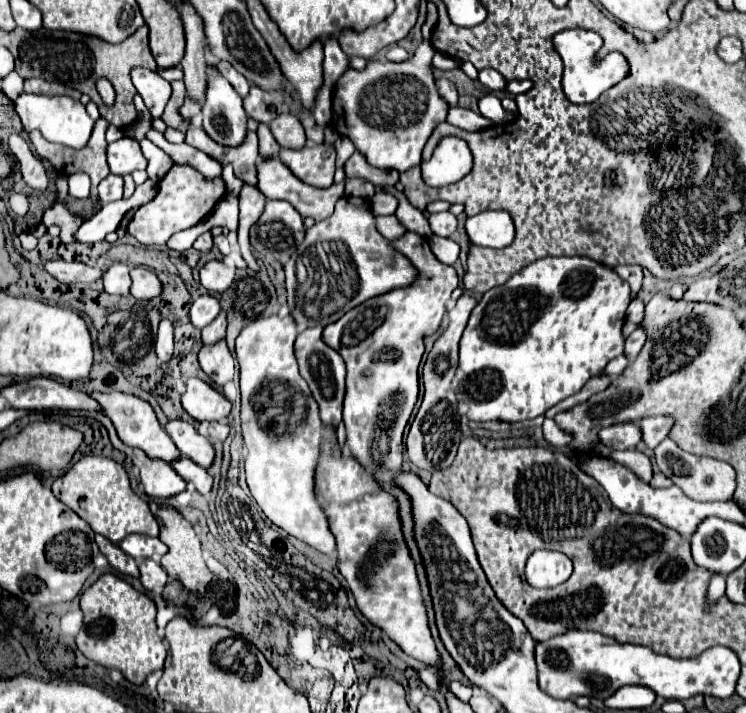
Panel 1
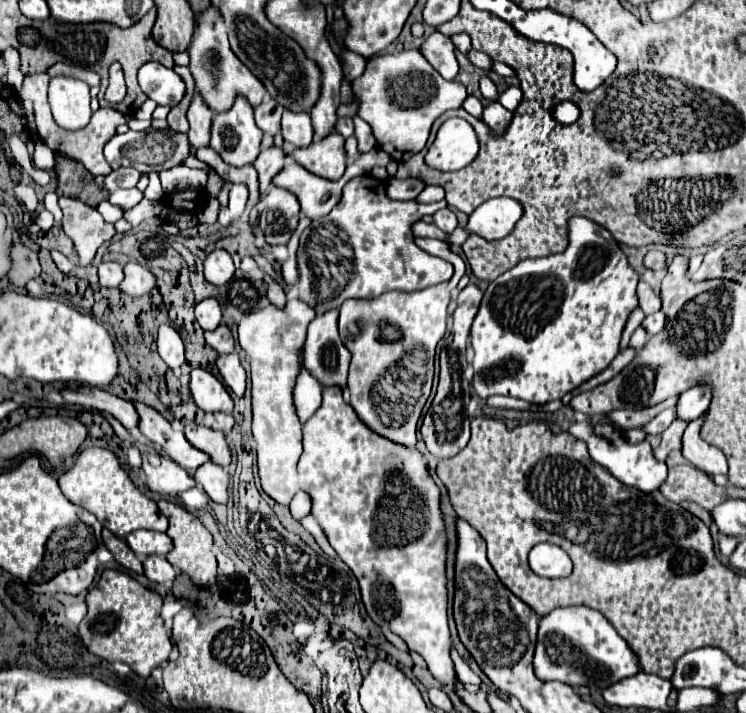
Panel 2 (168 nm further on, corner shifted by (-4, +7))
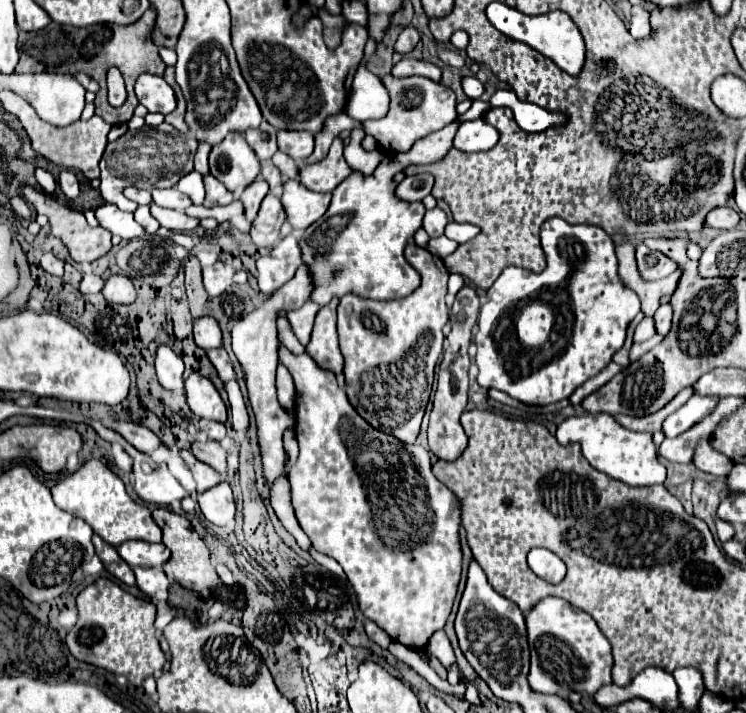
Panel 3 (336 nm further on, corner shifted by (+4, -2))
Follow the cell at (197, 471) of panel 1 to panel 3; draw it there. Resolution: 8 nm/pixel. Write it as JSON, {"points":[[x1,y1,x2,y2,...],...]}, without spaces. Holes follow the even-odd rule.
{"points":[[222,481,216,487,200,493,198,503,200,503,200,509,202,509,204,517,210,523,220,525,220,527,230,523,234,519,234,515,236,515,232,489,230,489,230,485,226,481]]}

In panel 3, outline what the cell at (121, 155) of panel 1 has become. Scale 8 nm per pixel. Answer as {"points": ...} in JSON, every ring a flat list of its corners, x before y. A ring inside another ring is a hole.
{"points":[[166,123,166,127,144,127,142,133,128,131,118,141,112,141,104,151,104,157,100,161,100,171,102,171,100,193,102,193,104,201,114,203,124,211,134,211,136,205,130,205,130,201,124,199,124,195,122,195,124,187,134,185,138,179,146,179,146,181,152,179,150,175,154,175,154,167,166,167,168,175,174,169,174,185,176,185,184,173,192,171,194,153,196,153,196,137,190,133,188,135,178,133,168,123]]}

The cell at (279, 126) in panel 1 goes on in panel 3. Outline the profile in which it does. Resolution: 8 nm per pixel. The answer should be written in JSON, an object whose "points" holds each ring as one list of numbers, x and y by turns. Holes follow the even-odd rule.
{"points":[[278,131,278,149,296,163,310,157,314,151,314,135,310,131]]}

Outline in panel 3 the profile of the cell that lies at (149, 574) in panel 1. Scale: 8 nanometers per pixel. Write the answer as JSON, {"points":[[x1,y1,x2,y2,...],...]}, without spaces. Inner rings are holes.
{"points":[[136,567,134,569,136,573,136,585,142,593,146,595,154,595,156,591,162,591,162,589,168,589,168,577,162,573,160,567,152,567,152,569,144,569,144,567]]}

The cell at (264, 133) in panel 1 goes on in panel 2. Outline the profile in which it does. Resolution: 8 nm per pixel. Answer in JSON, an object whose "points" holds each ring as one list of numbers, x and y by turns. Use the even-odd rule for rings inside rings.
{"points":[[278,146,262,150,254,162,254,168,258,172,260,194,264,194,272,186,272,178,284,168,284,150]]}

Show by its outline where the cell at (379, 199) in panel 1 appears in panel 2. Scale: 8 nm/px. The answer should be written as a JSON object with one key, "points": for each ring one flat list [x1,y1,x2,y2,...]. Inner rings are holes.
{"points":[[392,178,388,182,388,196,392,200,414,200,422,190,426,188,424,180,422,182,416,182,414,178,406,178,406,180,398,180,398,178]]}

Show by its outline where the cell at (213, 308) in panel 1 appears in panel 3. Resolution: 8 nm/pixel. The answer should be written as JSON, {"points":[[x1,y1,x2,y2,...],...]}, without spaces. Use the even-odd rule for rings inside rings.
{"points":[[210,315,194,319,194,341,202,349,212,349,220,347,222,343,222,333,218,327,218,321]]}

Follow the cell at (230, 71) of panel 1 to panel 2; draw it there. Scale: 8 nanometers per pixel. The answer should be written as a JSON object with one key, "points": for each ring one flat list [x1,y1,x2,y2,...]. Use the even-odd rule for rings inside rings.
{"points":[[208,6,198,14,196,32,192,36,192,44,188,48,190,56,190,72,196,82,196,92,204,96,204,104,212,108,212,112,226,112,232,108,236,96,244,96,252,106,262,104,266,96,266,88,260,84,260,80,238,60,238,56,230,50,228,36,226,36,226,24,220,16,220,10,216,6]]}

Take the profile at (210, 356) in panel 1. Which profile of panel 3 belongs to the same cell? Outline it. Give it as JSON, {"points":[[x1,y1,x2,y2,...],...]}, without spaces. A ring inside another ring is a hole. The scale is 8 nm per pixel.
{"points":[[226,381,224,383,224,389,226,389,228,401,230,401,230,411,228,411,230,425,232,425,234,431,244,433,246,427,248,427,248,413,246,413,246,405,244,405,240,387,238,387,236,381]]}

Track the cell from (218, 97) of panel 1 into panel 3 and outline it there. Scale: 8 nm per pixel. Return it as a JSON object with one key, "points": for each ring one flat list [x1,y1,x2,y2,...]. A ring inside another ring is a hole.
{"points":[[228,133,226,139,210,151,210,173,234,193,250,185,258,171,260,161,242,133]]}

